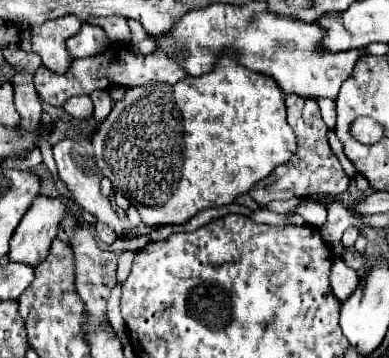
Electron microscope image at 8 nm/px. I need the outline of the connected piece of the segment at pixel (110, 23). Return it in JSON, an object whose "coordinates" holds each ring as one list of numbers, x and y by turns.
{"coordinates":[[123,16,91,17,87,20,87,24,101,26,111,42,124,44,131,42,132,35,128,20]]}

